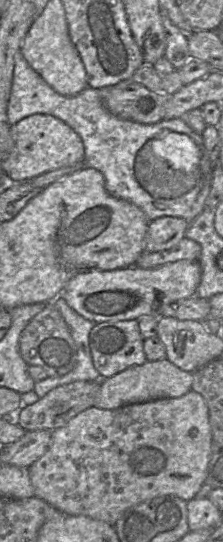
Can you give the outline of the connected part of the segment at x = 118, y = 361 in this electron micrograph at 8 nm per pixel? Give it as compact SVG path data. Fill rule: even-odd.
M136 319L95 324L89 343L93 364L102 380L145 363L143 342Z

